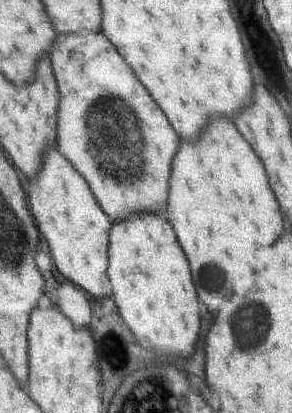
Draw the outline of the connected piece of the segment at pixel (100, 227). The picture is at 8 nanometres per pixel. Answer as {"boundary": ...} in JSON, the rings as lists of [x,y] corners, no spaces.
{"boundary":[[[57,149],[45,150],[40,172],[28,181],[30,210],[38,218],[38,228],[48,246],[53,262],[60,274],[79,286],[94,302],[110,294],[110,286],[104,290],[108,268],[109,230],[112,220],[99,205],[86,178]]]}

